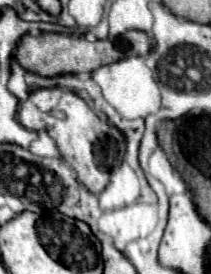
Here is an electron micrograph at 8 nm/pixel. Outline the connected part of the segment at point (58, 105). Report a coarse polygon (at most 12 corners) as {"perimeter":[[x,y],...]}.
{"perimeter":[[38,89],[18,109],[44,129],[92,193],[126,153],[124,135],[74,91]]}

